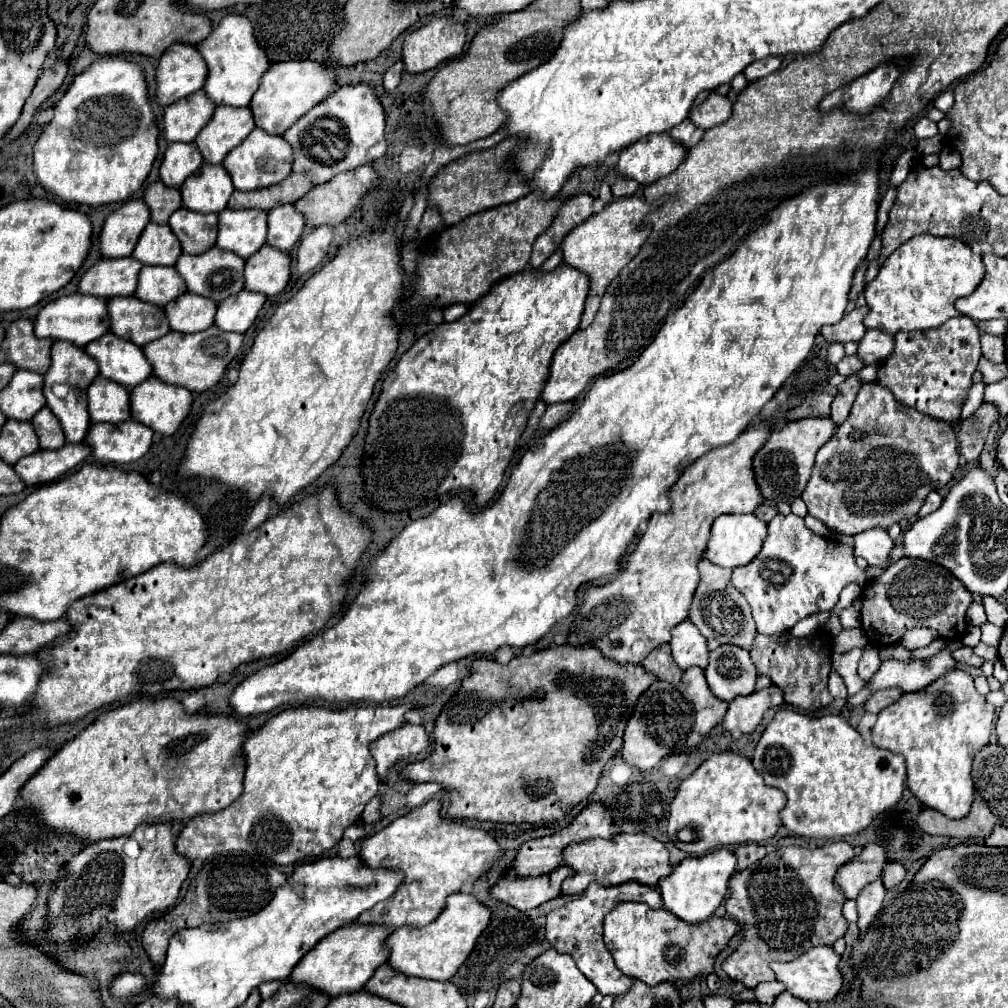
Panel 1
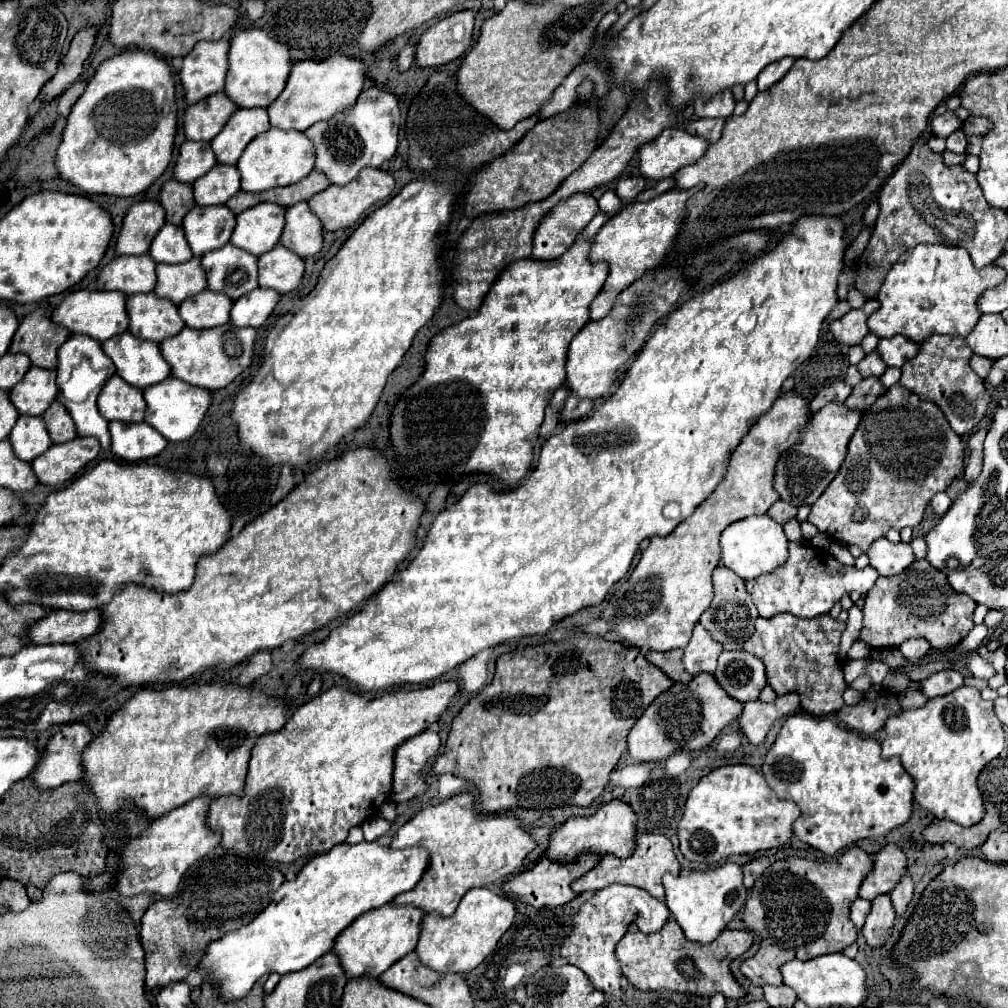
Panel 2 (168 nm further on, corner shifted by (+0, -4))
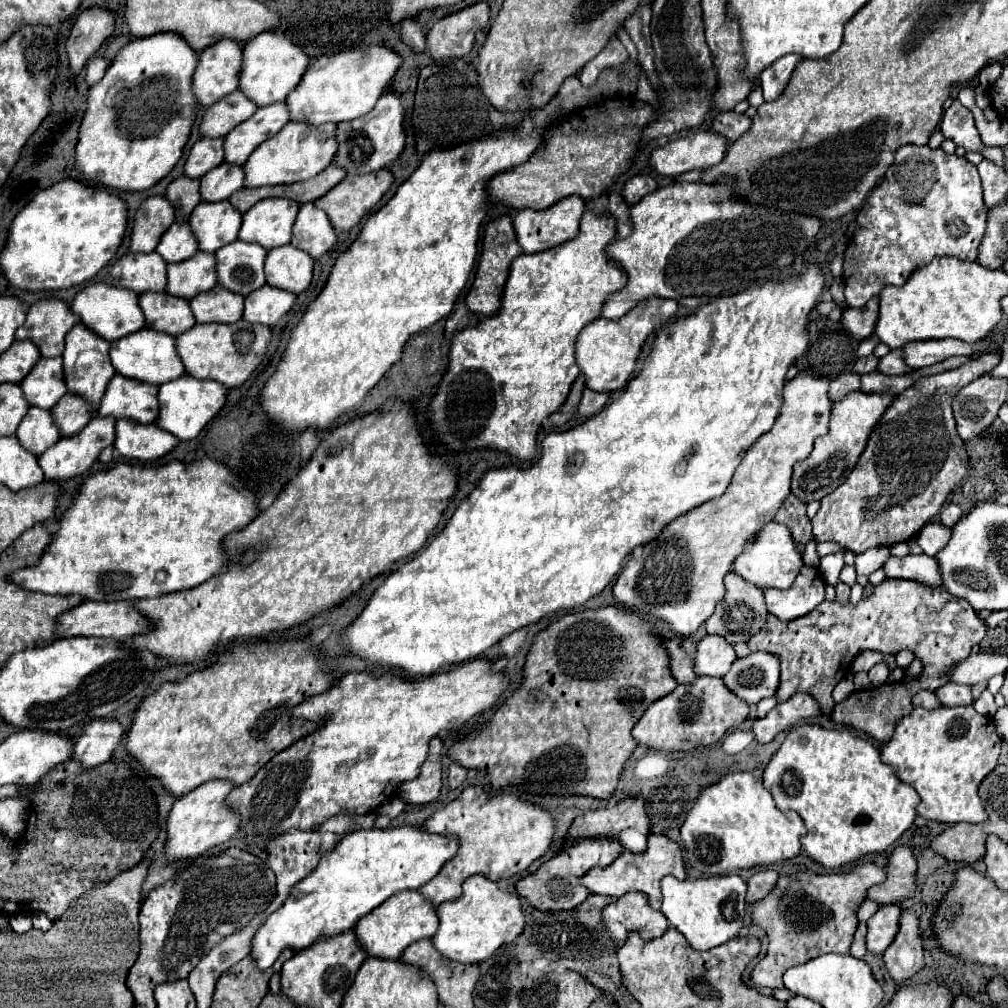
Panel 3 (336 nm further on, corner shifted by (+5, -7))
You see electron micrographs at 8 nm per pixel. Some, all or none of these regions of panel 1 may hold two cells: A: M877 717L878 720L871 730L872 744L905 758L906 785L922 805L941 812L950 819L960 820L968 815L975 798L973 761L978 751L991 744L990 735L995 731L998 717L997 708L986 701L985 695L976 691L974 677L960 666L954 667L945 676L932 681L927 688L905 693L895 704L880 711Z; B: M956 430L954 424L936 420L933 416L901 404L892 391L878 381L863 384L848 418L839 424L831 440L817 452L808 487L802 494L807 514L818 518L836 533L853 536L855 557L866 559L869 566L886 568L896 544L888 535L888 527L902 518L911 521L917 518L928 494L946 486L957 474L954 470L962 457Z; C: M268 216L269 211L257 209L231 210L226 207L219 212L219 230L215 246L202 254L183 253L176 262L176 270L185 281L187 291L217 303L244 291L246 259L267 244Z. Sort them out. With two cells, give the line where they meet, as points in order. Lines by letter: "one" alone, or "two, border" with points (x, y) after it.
A: one
B: two, border (886, 529), (872, 527), (861, 531), (853, 537)
C: two, border (215, 246), (232, 251), (245, 259)

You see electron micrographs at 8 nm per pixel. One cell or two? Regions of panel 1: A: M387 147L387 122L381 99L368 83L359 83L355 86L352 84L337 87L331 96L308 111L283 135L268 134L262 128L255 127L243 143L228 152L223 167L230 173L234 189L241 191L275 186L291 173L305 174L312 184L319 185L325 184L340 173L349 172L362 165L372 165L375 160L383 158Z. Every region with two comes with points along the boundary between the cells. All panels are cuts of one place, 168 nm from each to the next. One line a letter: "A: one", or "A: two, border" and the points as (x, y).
A: two, border (283, 135), (293, 152), (291, 165), (293, 172)

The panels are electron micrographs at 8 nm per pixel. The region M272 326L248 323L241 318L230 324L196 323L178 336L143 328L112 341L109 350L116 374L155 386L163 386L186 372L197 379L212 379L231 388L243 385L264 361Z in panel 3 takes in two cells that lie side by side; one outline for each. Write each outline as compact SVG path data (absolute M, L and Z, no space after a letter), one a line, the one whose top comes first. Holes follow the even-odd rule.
M241 318L230 324L196 323L194 327L176 336L177 354L185 372L197 379L212 379L231 388L243 385L264 361L272 326L248 323Z
M143 328L123 339L112 341L109 350L111 363L116 374L155 386L163 386L184 375L185 366L177 354L176 336L168 335L150 328Z

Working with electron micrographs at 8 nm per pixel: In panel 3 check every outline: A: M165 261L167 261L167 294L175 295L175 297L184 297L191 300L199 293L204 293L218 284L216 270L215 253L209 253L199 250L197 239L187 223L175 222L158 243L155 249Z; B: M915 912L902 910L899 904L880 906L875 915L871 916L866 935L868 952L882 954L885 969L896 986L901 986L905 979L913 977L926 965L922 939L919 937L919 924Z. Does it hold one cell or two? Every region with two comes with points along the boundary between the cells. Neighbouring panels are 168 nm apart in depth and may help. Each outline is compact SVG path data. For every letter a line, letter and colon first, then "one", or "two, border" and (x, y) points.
A: two, border (198, 250), (188, 258), (168, 264)
B: two, border (902, 910), (896, 935), (882, 953)

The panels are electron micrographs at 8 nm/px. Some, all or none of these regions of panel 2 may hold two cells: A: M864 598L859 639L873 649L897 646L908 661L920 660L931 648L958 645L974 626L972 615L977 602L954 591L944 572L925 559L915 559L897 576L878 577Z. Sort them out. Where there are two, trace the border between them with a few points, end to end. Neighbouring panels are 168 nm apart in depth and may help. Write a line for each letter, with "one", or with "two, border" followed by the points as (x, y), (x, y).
A: two, border (897, 646), (910, 637), (920, 636), (931, 647)

